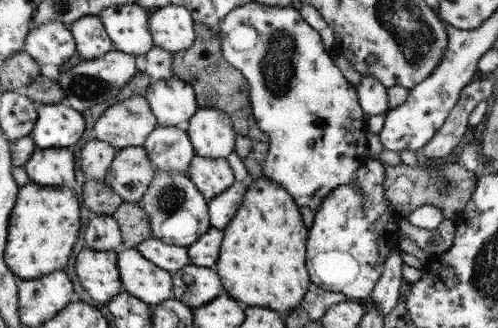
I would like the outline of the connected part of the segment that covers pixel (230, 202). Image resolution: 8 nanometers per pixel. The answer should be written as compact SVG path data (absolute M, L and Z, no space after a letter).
M236 180L231 188L208 201L208 210L210 210L213 228L224 231L228 222L232 221L236 211L244 202L245 194L247 194L246 182Z

